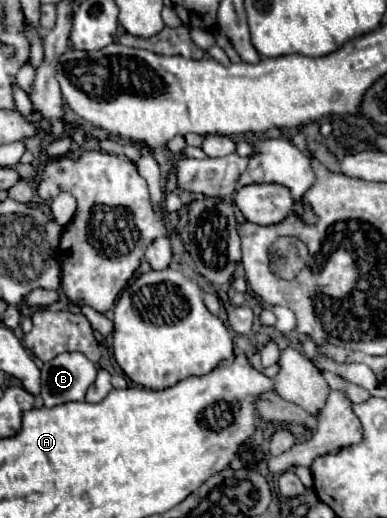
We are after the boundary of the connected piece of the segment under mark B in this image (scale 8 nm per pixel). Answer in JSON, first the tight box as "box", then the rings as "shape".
{"box":[42,353,98,407],"shape":[[[62,353],[44,363],[42,371],[42,403],[56,407],[68,401],[84,401],[86,389],[94,383],[98,367],[82,353]]]}

